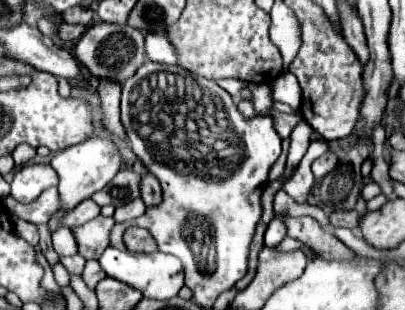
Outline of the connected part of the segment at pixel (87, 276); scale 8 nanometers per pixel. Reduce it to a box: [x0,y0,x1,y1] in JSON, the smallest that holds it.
[82,259,106,289]

